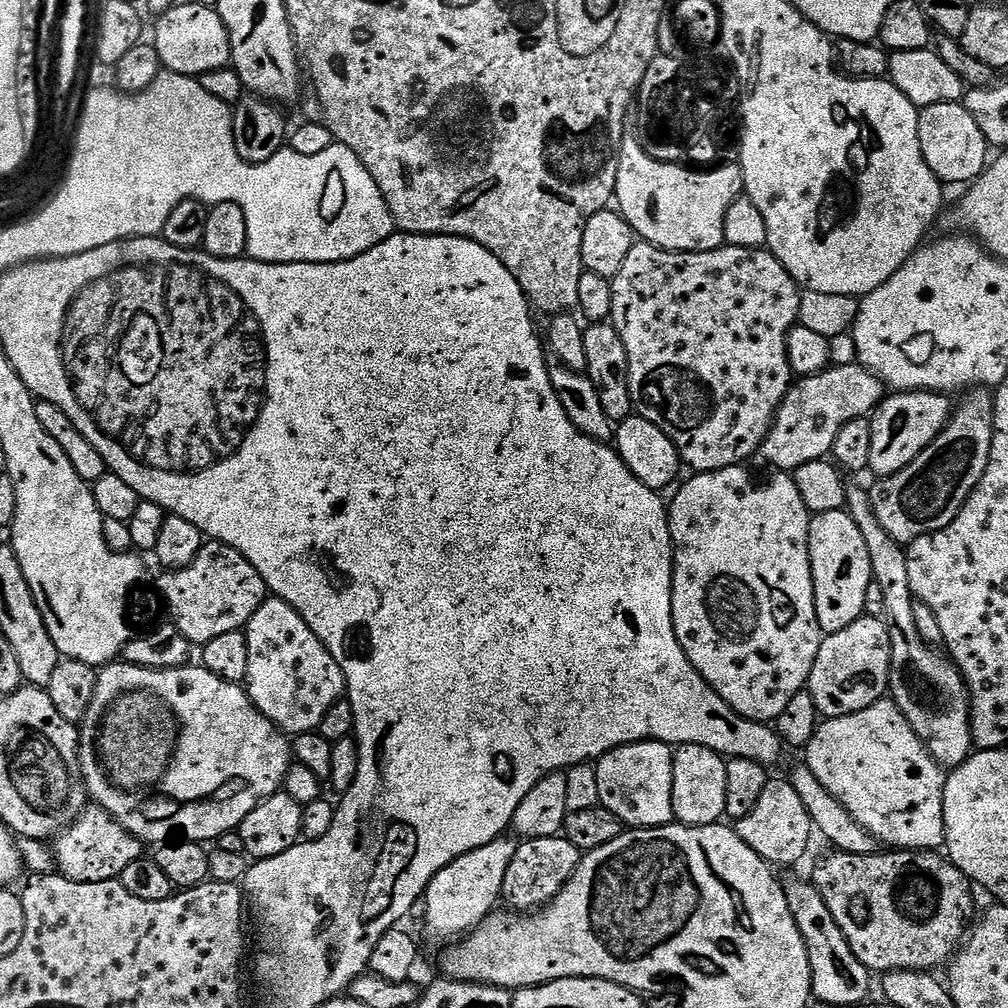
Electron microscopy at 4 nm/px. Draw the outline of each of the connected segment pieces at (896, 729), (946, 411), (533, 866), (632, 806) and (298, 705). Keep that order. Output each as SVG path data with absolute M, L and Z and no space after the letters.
M881 698L874 702L866 710L858 710L849 716L833 716L817 723L816 733L810 738L810 742L803 749L802 755L805 756L806 766L826 786L842 806L846 806L848 813L855 818L858 826L862 826L874 837L881 845L887 846L892 850L940 850L944 848L944 782L946 779L945 769L941 768L931 754L924 749L924 744L914 734L914 730L906 722L906 718L901 714L896 703L891 698Z
M900 390L895 394L885 395L871 417L872 441L867 471L873 472L873 477L883 478L910 466L910 462L914 462L914 458L918 458L918 454L922 454L922 450L926 450L926 446L930 446L930 442L934 442L934 438L938 438L940 431L947 426L948 418L954 411L953 401L948 400L951 399L947 395L923 390Z
M563 835L550 837L538 837L525 839L519 845L509 869L506 870L506 878L502 895L503 903L509 909L519 910L528 914L533 910L539 910L554 899L564 888L564 884L574 874L574 870L580 865L582 853Z
M656 741L627 744L601 756L595 765L601 807L604 807L629 829L659 828L673 823L673 749L671 745Z
M265 599L258 610L248 619L246 631L246 691L254 707L271 724L289 737L301 736L304 732L319 729L322 718L330 706L334 706L345 695L344 675L326 650L326 646L306 626L306 622L284 600Z

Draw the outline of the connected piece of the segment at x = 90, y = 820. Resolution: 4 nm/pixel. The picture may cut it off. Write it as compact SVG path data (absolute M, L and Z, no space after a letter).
M92 802L82 815L55 837L54 864L59 875L74 882L106 882L119 878L130 862L145 855L146 845L124 829L106 809Z

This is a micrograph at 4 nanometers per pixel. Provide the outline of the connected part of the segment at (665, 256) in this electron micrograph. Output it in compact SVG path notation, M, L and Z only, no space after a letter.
M633 243L622 270L612 281L612 314L610 323L622 338L628 359L628 393L632 396L632 407L642 418L654 422L676 443L680 459L692 467L693 473L713 472L731 468L744 462L747 456L756 456L760 445L768 436L772 419L776 416L784 396L794 383L794 373L785 352L785 340L788 332L799 321L801 289L796 280L778 262L778 258L764 248L715 248L705 252L667 252L665 248L655 248L652 244Z

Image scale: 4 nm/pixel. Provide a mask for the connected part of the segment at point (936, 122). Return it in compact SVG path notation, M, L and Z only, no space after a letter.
M960 102L921 108L918 142L922 142L922 154L930 170L945 185L971 185L973 180L983 174L990 160L988 140L982 134L982 130L978 130L978 122L974 122L970 110L966 110Z

